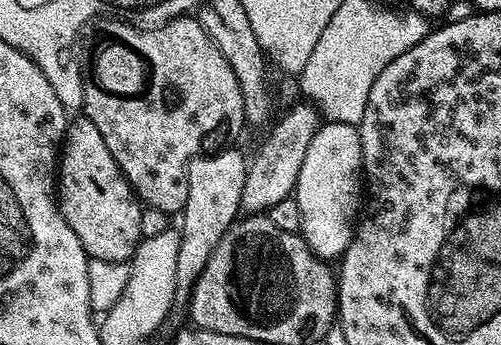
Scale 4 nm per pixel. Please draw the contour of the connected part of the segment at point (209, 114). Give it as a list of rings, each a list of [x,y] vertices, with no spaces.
[[[196,18],[172,20],[161,28],[140,28],[140,62],[142,84],[134,92],[104,92],[104,86],[96,78],[98,70],[85,71],[82,112],[90,118],[90,122],[94,122],[94,126],[98,126],[106,142],[106,150],[114,154],[114,162],[118,162],[137,197],[147,207],[176,214],[186,202],[188,163],[197,156],[229,147],[235,141],[232,139],[246,128],[242,90],[238,90],[238,78],[234,78],[230,62],[222,58],[222,50],[214,46]]]

